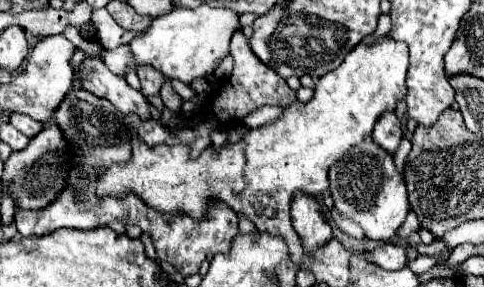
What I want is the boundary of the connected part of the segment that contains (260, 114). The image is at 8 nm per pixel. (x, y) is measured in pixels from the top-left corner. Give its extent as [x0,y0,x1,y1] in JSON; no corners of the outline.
[240,107,282,129]

